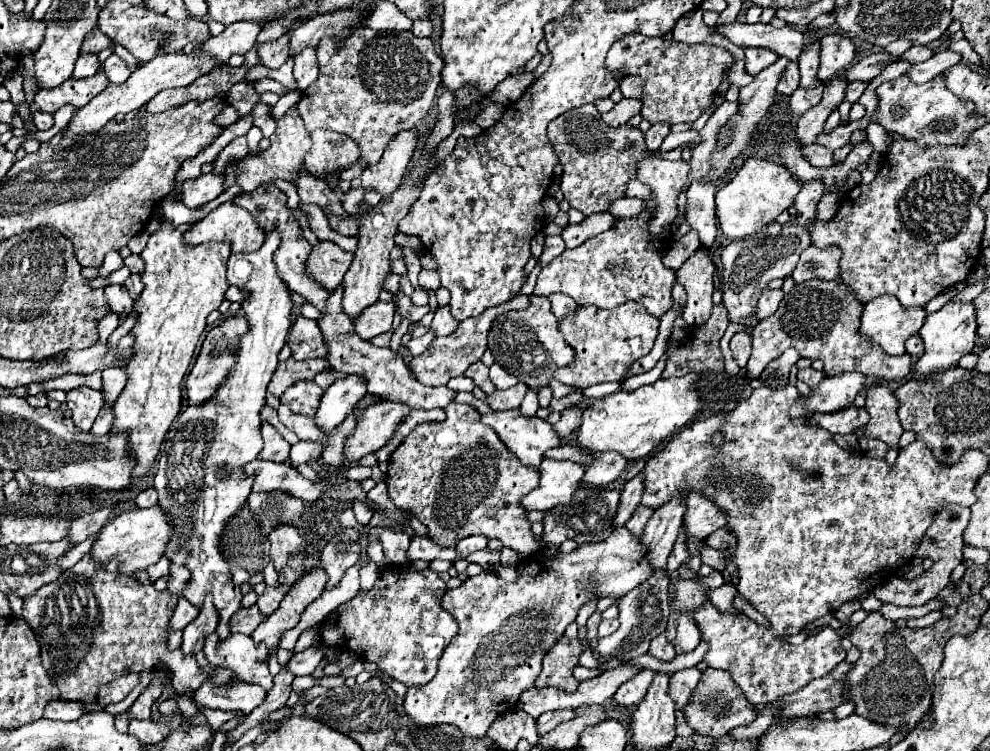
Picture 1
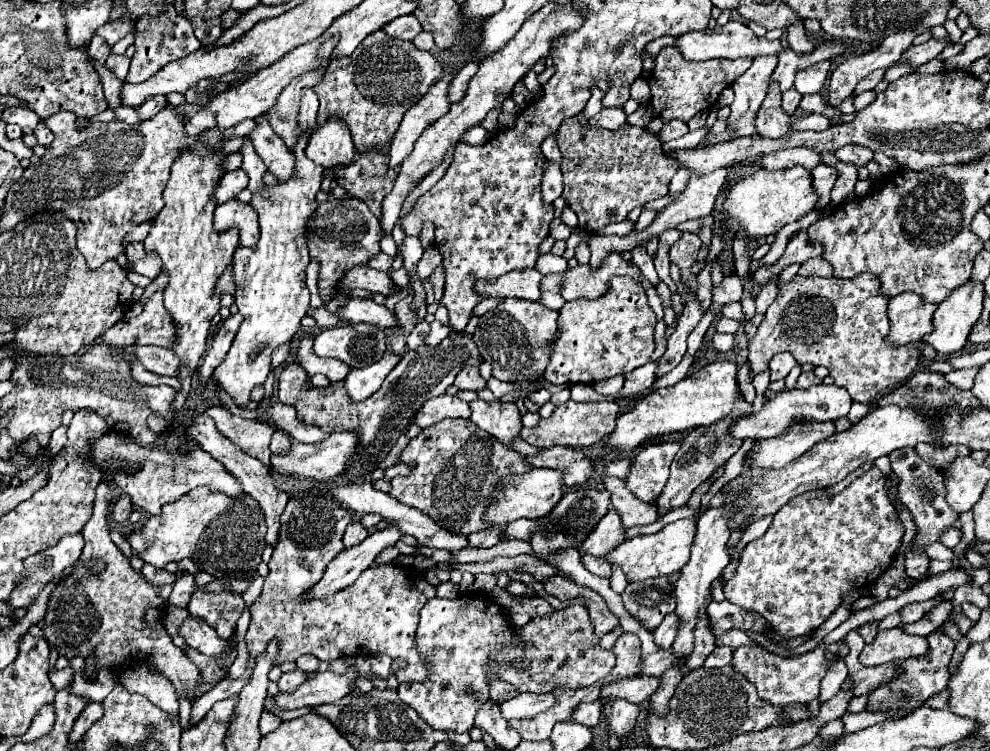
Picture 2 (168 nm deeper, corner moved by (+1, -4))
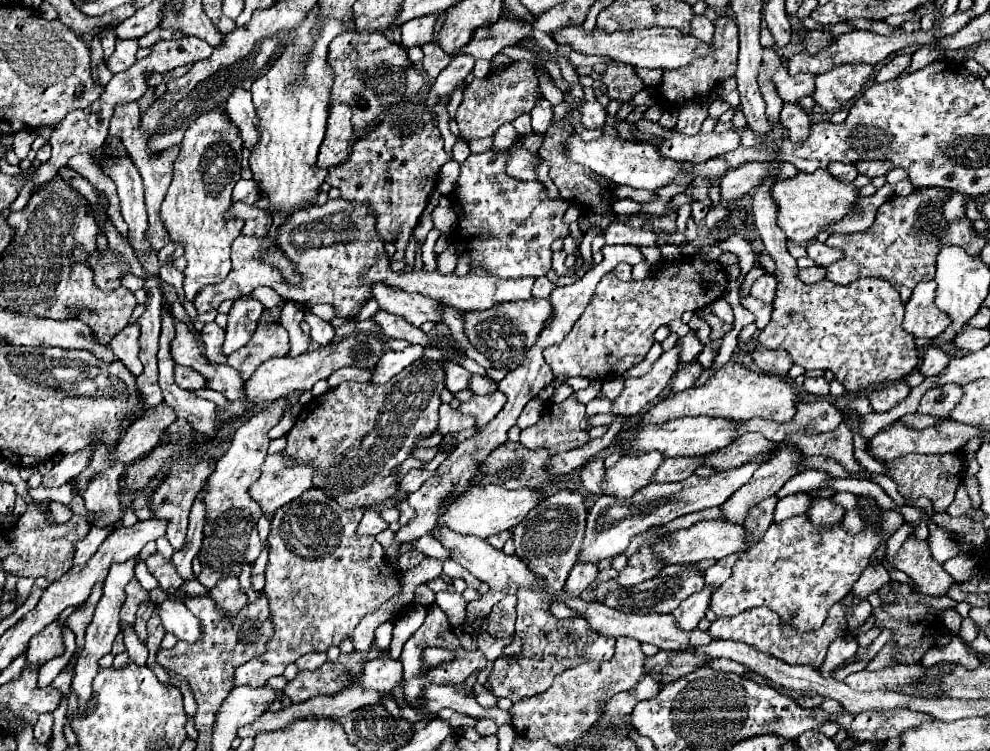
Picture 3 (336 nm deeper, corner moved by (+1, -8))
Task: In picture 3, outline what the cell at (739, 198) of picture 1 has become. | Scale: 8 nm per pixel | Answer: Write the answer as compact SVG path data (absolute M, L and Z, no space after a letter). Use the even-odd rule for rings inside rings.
M816 170L816 172L798 172L792 178L786 180L778 180L772 188L772 196L774 200L778 200L780 204L780 212L778 212L778 226L786 232L786 238L790 242L798 242L798 244L806 244L810 240L816 238L816 234L834 224L840 222L846 214L852 212L852 208L856 206L860 194L858 188L854 188L848 182L840 182L834 176L830 176L828 170Z

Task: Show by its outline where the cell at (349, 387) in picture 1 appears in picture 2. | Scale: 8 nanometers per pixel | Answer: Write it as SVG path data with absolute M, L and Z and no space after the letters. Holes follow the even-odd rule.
M384 354L382 360L378 360L376 364L350 370L348 376L344 378L348 398L352 402L360 402L360 400L366 400L368 396L372 396L382 386L386 374L398 364L398 360L400 360L400 356L396 356L396 354Z

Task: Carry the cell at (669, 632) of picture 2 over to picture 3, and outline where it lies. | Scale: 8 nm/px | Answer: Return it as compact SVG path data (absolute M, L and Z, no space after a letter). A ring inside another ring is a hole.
M706 586L702 588L698 594L690 596L686 602L682 602L674 612L672 616L678 620L678 626L682 630L694 630L698 626L698 622L706 616L706 610L710 606L710 598L712 598L712 592L714 588L712 586Z

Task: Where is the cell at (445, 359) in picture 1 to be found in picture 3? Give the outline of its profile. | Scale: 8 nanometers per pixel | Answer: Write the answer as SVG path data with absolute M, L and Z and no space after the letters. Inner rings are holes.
M426 358L416 360L404 368L394 380L386 384L360 384L342 382L338 388L328 390L324 396L312 398L296 418L294 428L288 432L288 446L284 450L284 464L308 464L314 468L314 488L326 492L328 498L338 500L344 510L378 506L398 492L398 478L394 470L414 452L418 438L428 438L438 426L440 392L444 388L442 366Z

